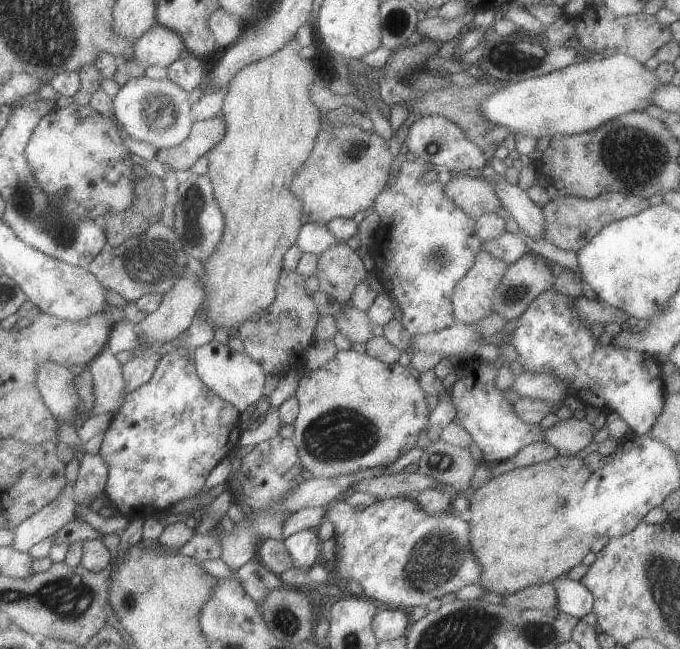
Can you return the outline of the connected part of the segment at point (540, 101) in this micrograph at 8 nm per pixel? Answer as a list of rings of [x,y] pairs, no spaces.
[[[615,53],[598,61],[578,59],[565,68],[543,76],[505,83],[501,90],[483,98],[477,108],[487,122],[507,128],[514,135],[543,138],[591,131],[622,114],[644,111],[653,106],[653,90],[663,82],[657,80],[653,74],[655,70],[643,65],[623,53]]]

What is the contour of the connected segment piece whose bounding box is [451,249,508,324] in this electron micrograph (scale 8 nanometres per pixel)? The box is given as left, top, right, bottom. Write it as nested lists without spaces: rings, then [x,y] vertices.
[[[483,249],[477,252],[473,266],[453,286],[451,306],[456,322],[476,323],[493,313],[491,296],[507,265]]]

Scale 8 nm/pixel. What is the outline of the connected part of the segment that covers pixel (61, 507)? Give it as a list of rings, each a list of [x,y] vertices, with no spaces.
[[[67,482],[57,498],[11,529],[13,548],[27,553],[36,542],[50,537],[72,520],[75,509],[74,484]]]

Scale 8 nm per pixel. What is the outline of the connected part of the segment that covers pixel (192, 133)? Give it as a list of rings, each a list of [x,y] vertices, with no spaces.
[[[219,115],[193,121],[187,138],[170,149],[158,149],[154,158],[169,170],[188,170],[200,156],[212,149],[225,134],[225,124]]]

